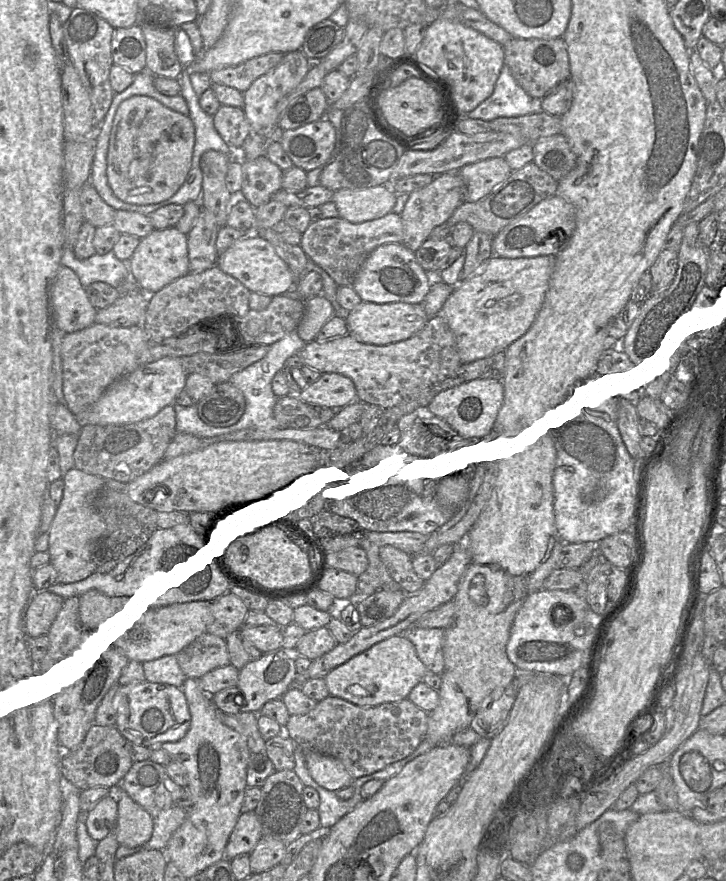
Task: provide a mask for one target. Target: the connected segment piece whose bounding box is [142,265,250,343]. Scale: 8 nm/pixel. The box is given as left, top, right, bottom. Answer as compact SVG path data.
M214 265L203 272L188 273L158 292L148 294L148 305L142 326L150 341L161 343L165 339L186 332L201 320L245 316L250 309L249 294L250 291L241 282Z

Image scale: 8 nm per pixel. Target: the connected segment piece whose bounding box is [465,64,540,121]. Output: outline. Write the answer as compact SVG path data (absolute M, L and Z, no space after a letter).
M504 64L490 97L465 114L476 120L491 121L500 117L518 117L538 110L538 102L531 98L515 81Z

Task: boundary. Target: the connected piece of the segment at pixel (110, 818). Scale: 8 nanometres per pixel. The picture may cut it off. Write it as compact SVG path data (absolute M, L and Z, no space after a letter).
M107 794L88 811L86 826L89 835L97 841L105 838L115 828L117 818L118 804Z

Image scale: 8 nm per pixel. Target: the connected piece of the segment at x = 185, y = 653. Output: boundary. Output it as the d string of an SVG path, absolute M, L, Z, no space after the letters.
M204 633L176 654L186 678L199 679L206 673L229 664L224 639Z

